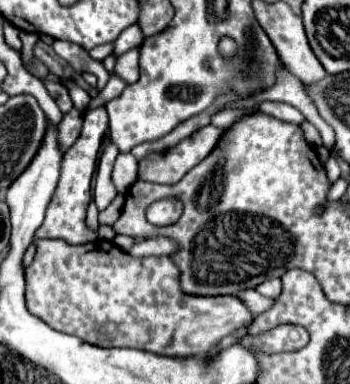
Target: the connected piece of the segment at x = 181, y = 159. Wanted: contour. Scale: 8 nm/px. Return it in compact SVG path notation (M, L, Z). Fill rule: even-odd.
M217 126L195 132L189 140L183 140L181 146L173 148L169 156L153 156L153 160L145 160L145 164L139 162L139 178L160 184L176 184L193 166L213 152L225 132L225 128Z

